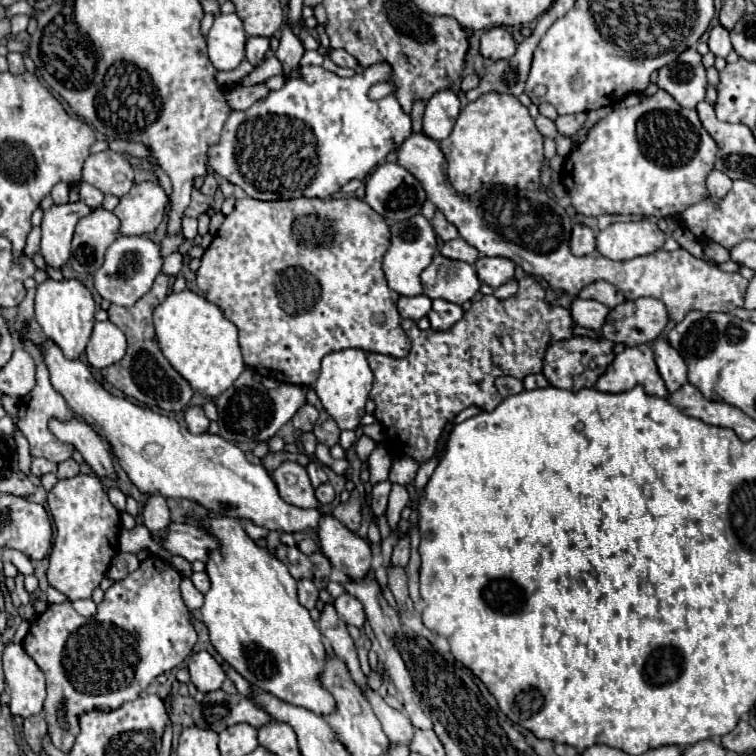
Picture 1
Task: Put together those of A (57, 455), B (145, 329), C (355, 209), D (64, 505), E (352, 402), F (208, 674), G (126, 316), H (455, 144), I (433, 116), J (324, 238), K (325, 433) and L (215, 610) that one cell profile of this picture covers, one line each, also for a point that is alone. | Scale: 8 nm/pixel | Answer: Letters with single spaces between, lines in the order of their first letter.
A
B G
C J
D
E
F
H
I
K
L

